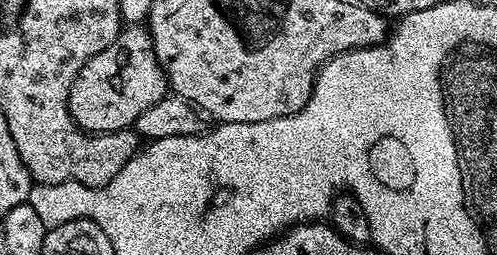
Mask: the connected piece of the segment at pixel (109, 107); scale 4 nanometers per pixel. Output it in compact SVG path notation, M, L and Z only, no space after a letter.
M129 24L103 52L85 60L69 89L69 114L88 134L128 130L151 104L159 104L167 97L168 90L169 82L153 51L148 29L141 24Z

